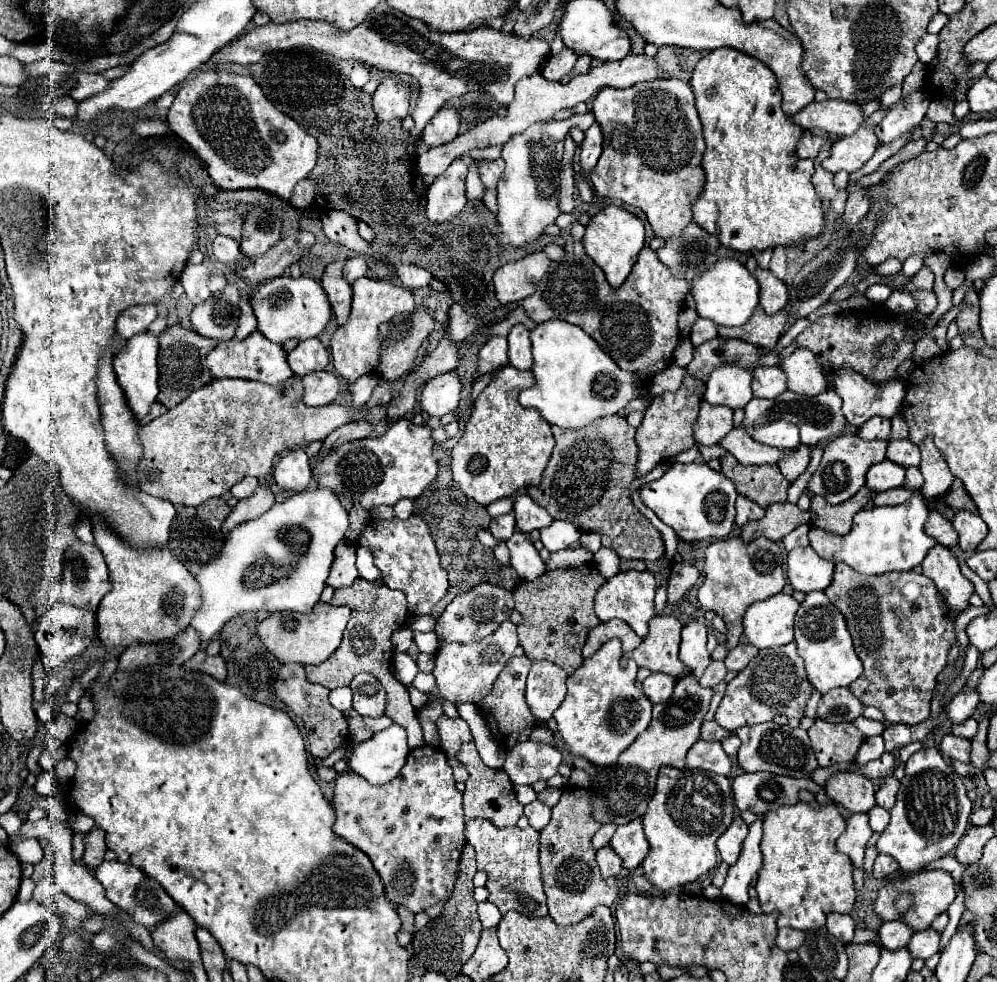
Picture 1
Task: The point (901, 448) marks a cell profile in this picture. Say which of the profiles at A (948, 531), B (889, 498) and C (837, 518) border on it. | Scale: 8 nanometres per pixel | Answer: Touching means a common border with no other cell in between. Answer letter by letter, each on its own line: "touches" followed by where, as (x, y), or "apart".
A: apart
B: apart
C: apart

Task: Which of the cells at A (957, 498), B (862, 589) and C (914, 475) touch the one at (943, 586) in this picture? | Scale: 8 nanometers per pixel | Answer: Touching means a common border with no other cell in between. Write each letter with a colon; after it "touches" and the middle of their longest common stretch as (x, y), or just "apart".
A: apart
B: touches (939, 593)
C: apart

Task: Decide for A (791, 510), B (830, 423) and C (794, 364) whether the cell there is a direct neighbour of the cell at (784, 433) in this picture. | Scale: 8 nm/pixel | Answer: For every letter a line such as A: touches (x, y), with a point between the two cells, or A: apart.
A: apart
B: touches (783, 420)
C: apart

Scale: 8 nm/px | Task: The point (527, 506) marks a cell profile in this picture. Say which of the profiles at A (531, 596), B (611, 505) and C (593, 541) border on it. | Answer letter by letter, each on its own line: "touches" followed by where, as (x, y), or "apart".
A: apart
B: touches (540, 505)
C: apart

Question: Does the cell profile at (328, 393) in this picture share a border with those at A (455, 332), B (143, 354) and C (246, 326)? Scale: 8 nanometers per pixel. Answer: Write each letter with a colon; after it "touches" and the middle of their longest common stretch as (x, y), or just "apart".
A: apart
B: apart
C: apart

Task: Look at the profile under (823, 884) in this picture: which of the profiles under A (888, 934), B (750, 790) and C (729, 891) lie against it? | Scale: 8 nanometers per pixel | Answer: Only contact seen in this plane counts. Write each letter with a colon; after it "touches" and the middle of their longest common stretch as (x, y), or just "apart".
A: apart
B: touches (781, 807)
C: touches (760, 849)

